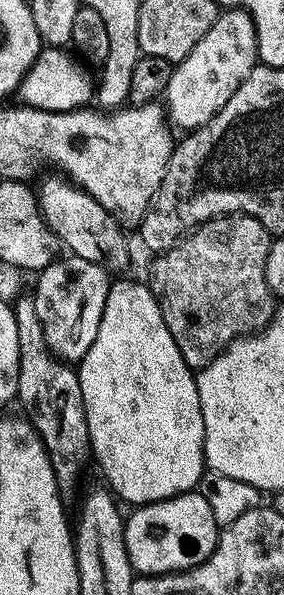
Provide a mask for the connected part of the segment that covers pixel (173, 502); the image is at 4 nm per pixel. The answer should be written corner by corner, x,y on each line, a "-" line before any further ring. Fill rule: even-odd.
199,491
182,493
151,505
137,506
125,518
124,524
128,559
138,575
178,573
204,563
204,559
212,555
220,532
208,501

